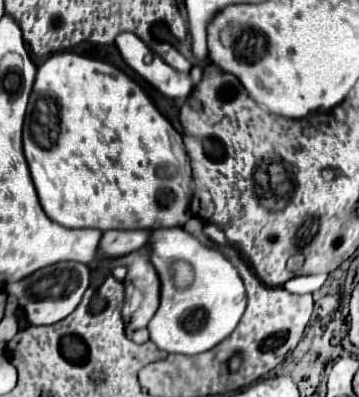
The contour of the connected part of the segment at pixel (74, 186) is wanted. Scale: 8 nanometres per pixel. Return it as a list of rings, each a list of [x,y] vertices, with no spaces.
[[[60,52],[50,56],[46,62],[38,66],[38,78],[34,82],[32,98],[28,104],[28,114],[24,120],[24,154],[30,166],[30,174],[40,198],[40,204],[50,220],[64,228],[98,228],[98,230],[112,230],[112,228],[172,228],[172,226],[184,226],[184,222],[192,216],[190,212],[190,184],[192,184],[192,172],[190,172],[190,160],[186,156],[186,150],[180,140],[180,132],[174,130],[174,126],[158,112],[158,108],[152,104],[152,100],[146,96],[146,92],[128,78],[122,70],[114,68],[112,64],[86,58],[74,52]]]

